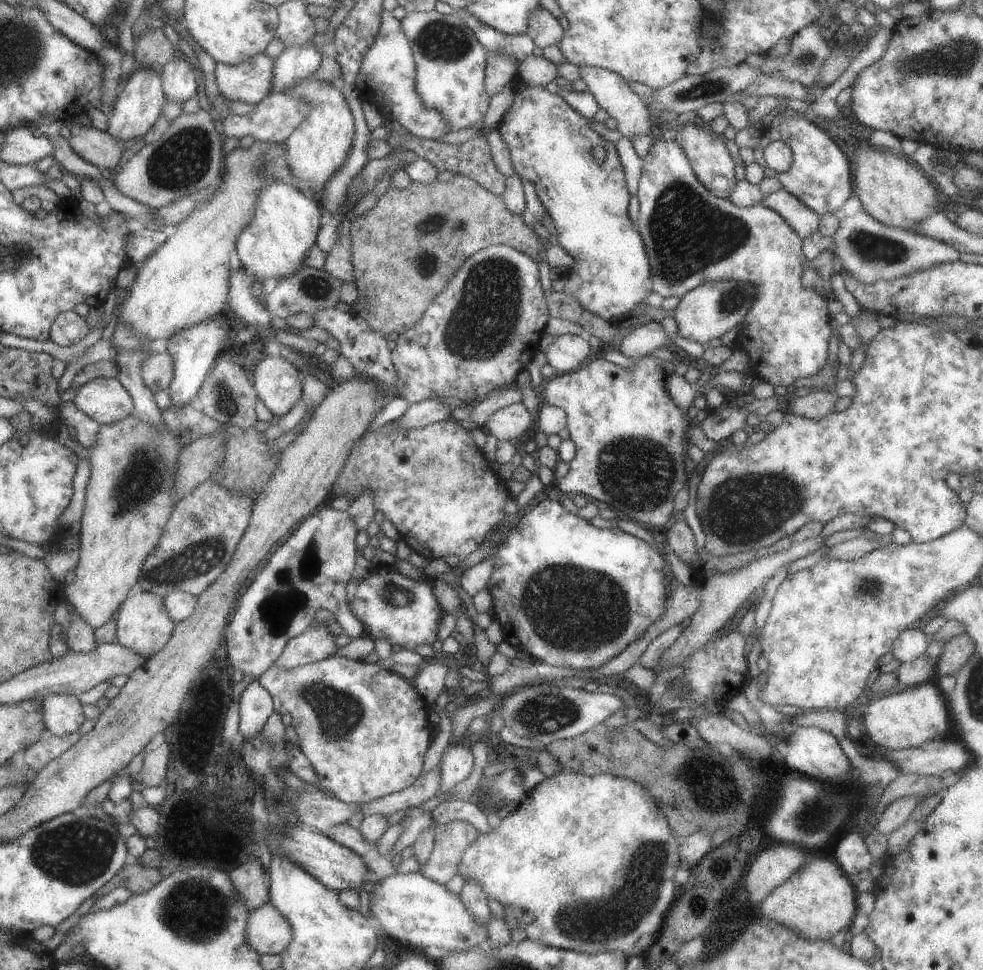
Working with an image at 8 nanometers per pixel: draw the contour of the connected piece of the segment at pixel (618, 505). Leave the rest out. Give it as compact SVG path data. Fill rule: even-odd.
M647 354L635 359L633 363L632 369L628 370L603 357L587 361L573 372L556 374L543 382L538 397L541 403L561 407L566 414L569 438L575 447L567 473L561 480L554 481L557 488L567 494L590 497L592 502L609 507L618 516L635 521L655 533L661 532L672 520L673 498L688 484L683 460L691 418L667 396L667 376L661 368L661 360Z

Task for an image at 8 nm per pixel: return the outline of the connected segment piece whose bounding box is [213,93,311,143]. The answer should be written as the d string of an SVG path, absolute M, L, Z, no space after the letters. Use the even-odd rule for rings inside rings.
M283 93L268 94L249 114L240 116L229 113L223 120L213 120L213 126L222 139L251 136L255 142L282 143L307 118L307 110L311 110L311 106L307 106L307 102L301 102L299 98L291 98Z

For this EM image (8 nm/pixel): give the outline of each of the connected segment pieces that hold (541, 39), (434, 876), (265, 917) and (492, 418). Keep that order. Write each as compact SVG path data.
M543 7L534 10L527 20L529 20L527 22L527 34L533 40L534 46L541 49L551 44L557 46L557 42L563 38L564 31L559 26L557 19Z
M430 822L433 826L433 844L429 858L418 866L421 876L444 885L457 874L457 865L463 850L473 842L477 829L469 822Z
M268 902L247 914L245 942L257 954L279 954L291 942L291 926Z
M514 402L508 404L493 414L485 418L483 431L490 434L498 441L518 442L518 438L525 434L531 426L531 414L527 411L523 403Z

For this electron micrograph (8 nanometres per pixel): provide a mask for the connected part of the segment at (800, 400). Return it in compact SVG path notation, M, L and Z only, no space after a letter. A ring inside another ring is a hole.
M811 391L805 396L789 395L787 404L791 409L791 414L806 419L819 420L825 414L833 412L833 406L837 402L838 396L833 392Z

